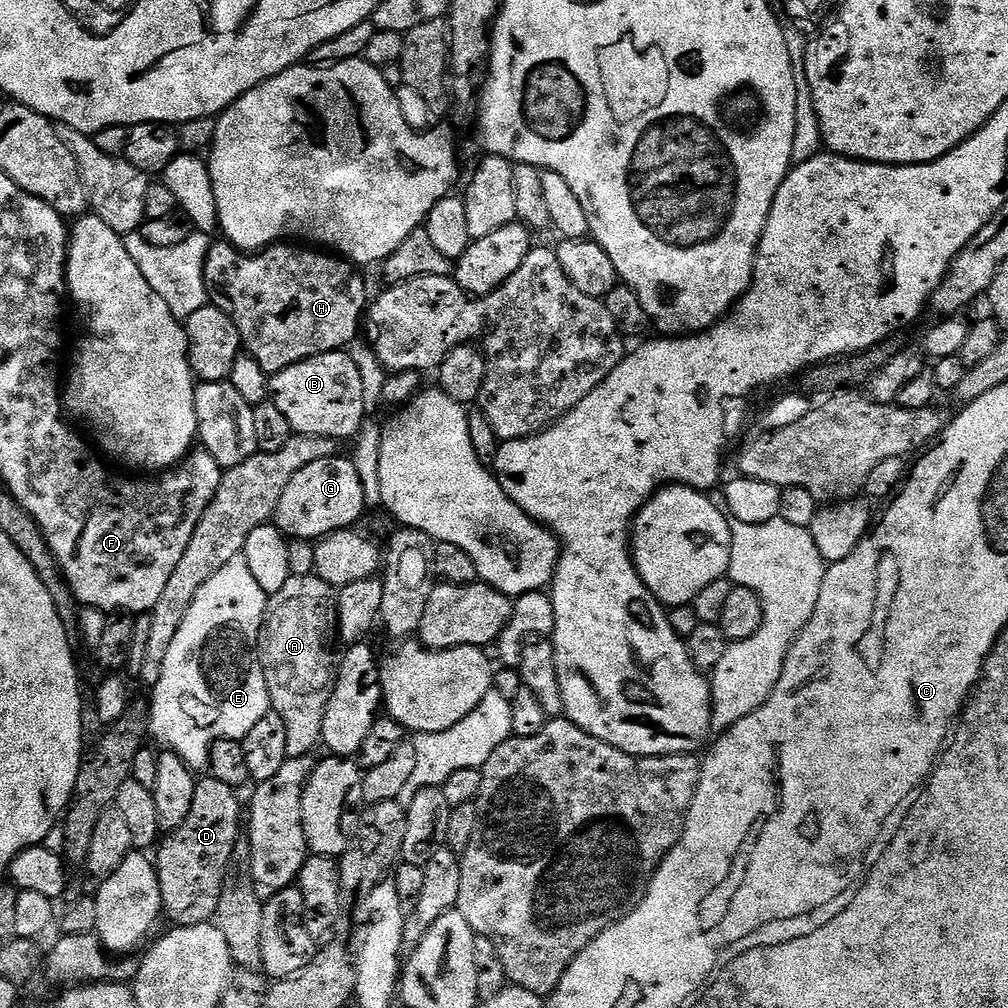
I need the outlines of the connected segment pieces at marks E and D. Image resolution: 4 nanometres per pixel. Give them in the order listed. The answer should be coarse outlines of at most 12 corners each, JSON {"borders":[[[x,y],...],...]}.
{"borders":[[[241,555],[198,594],[150,732],[193,770],[270,710],[269,595]],[[197,779],[155,849],[163,915],[215,917],[242,839],[237,789]]]}

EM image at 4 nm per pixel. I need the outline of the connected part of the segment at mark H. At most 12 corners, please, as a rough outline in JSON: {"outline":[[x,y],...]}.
{"outline":[[292,242],[209,247],[211,307],[264,372],[347,349],[357,265]]}

